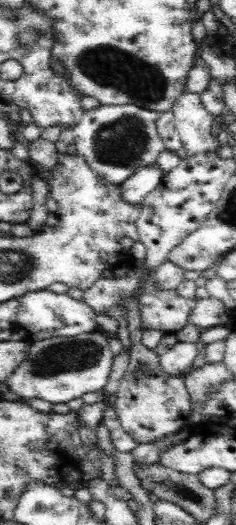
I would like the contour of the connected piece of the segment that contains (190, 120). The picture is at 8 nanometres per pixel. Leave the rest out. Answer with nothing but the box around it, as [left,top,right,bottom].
[169,92,220,154]

